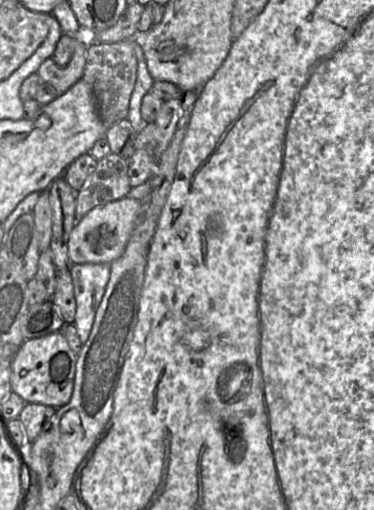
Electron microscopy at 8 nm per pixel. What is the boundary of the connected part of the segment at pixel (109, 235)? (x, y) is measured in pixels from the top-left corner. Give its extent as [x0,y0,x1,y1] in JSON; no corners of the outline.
[68,196,143,264]

